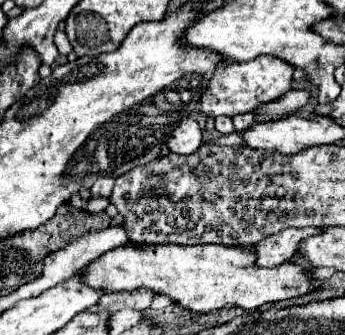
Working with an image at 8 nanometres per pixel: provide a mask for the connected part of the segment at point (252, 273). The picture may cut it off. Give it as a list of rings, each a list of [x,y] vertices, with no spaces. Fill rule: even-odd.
[[[134,245],[110,249],[100,259],[86,265],[82,281],[102,293],[148,289],[168,295],[172,303],[190,313],[212,313],[222,307],[258,309],[264,303],[306,295],[318,285],[294,263],[262,269],[254,265],[254,253],[242,247],[224,245]]]

